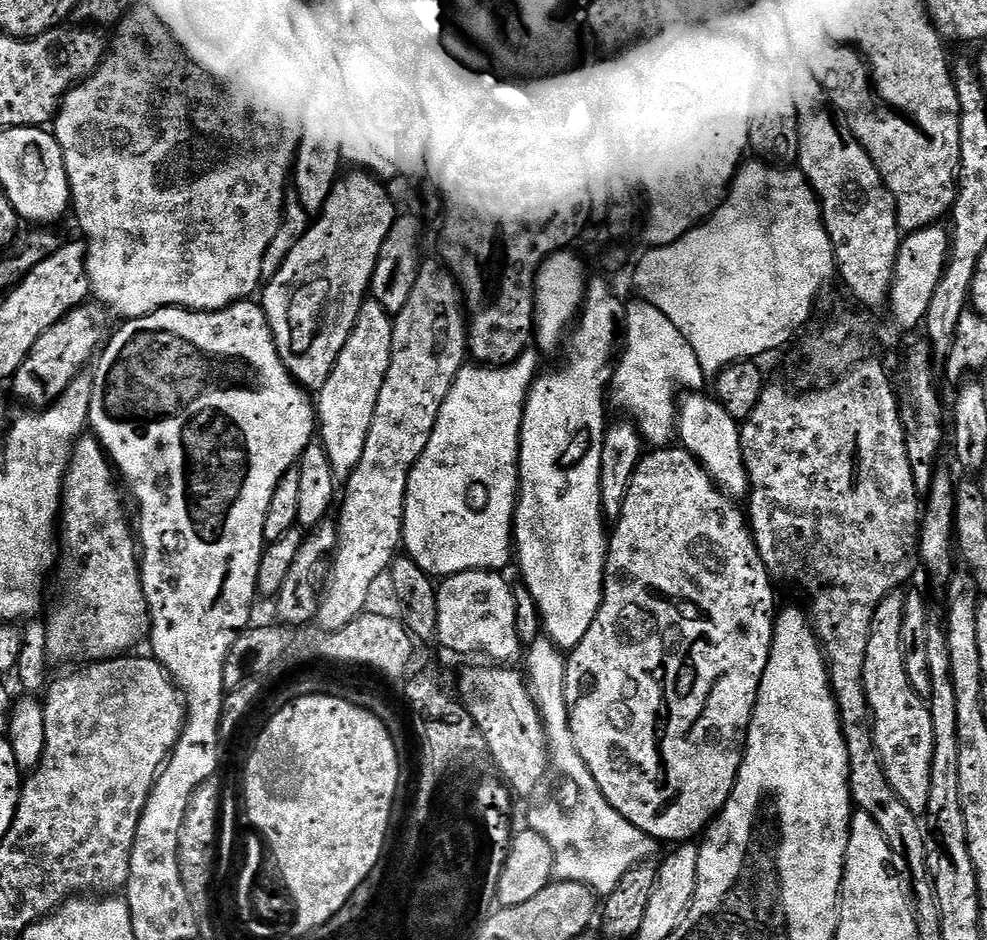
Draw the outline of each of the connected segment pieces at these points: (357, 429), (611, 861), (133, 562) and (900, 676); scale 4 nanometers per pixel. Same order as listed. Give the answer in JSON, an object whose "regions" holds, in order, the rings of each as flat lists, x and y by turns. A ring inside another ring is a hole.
{"regions":[[[376,305,361,308,360,317,352,327,350,338,346,338,346,346,342,346,342,354,338,354,334,370,330,370,330,378,326,378,326,382,318,390,317,396,320,397,315,397,318,440,323,444,332,474,337,478,348,477,362,459,362,449,366,447,366,434,370,434,370,422,374,418,374,406,378,406,378,394,382,394,382,382,386,382,386,370,390,370,391,345,392,320]],[[541,634,533,644,526,650,526,660,528,656,528,668,526,667,526,678,529,687,533,691,536,705,540,711,540,716,544,720,544,729,548,735,548,759,550,761,550,776,552,789,548,792,548,797,541,804,533,803,528,811,527,827,533,828,535,832,542,834,551,844,551,850,555,854,556,867,554,876,557,881,569,880,570,882,582,882,590,886,597,894,607,894,615,890,618,882,636,864,645,863,648,856,655,848,658,848,657,841,653,840,638,826,626,822,614,806,602,794,594,774,582,762,582,754,574,746,574,734,570,730,568,721,568,707,566,706,566,666,568,665,565,653,556,647,555,641,548,636]],[[84,434,77,439,72,446,68,458,68,470,64,474,64,490,62,503,58,515,58,540,60,536,60,584,64,587,64,597,52,608,52,613,46,616,46,650,49,661,56,660,84,660,80,662,99,662,111,660,117,656,131,653,132,648,140,639,147,637,150,632,150,621,148,618,148,603,144,597,144,591,140,586,140,571,138,569,138,540,135,535,128,533,128,520,124,517,124,508,120,505,120,496,116,493,117,481,114,479,113,469,106,459,106,453,101,448,99,441,91,434]],[[903,591,891,592,882,600,874,614,874,622,870,626,870,642,866,645,866,670,864,685,868,701,872,707,872,725,876,738,876,748,880,751,880,761,884,766,888,781,906,806,917,814,927,813,930,802,930,772,934,762,934,722,930,718,930,710,925,697,919,696,906,674,906,654,902,646,902,624,904,622]]]}

